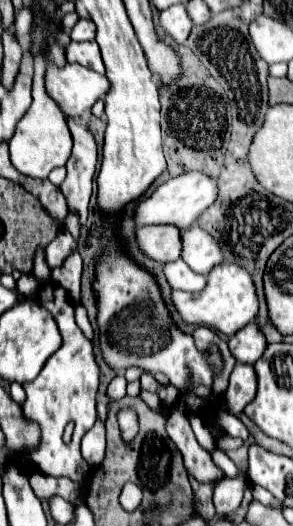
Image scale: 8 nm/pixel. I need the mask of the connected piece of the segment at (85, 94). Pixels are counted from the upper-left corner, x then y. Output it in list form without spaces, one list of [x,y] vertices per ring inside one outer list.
[[[68,63],[64,69],[56,69],[54,65],[46,67],[46,89],[68,117],[80,117],[96,101],[106,97],[110,83],[92,69]]]

